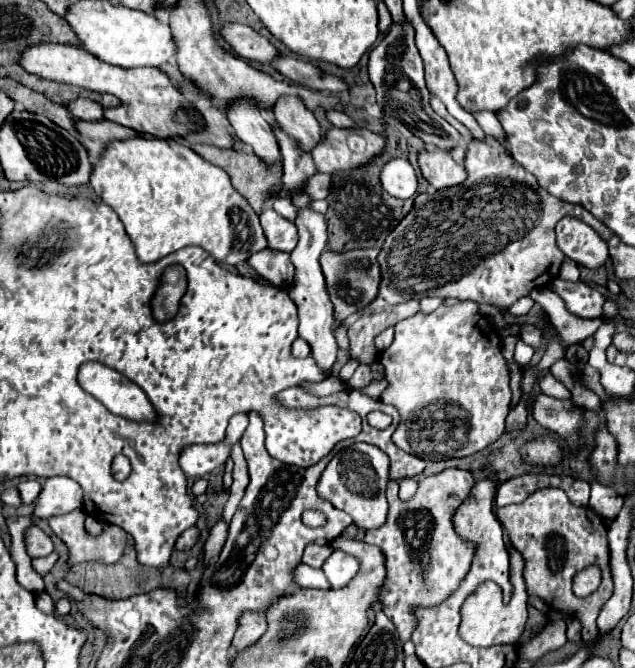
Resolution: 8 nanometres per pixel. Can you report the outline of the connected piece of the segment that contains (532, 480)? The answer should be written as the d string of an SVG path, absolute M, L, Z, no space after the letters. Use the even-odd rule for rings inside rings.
M536 473L512 477L498 487L496 503L498 507L504 507L508 503L520 503L525 501L534 489L536 489Z

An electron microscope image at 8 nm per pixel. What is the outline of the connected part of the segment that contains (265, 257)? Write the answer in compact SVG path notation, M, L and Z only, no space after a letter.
M264 249L248 259L248 263L258 271L260 277L272 281L274 285L280 285L282 289L288 289L292 285L292 273L294 265L290 263L290 255L282 251Z

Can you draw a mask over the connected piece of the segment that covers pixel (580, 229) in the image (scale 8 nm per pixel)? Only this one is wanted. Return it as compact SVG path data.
M572 217L558 221L556 245L566 257L588 269L598 269L608 259L606 241L592 227Z

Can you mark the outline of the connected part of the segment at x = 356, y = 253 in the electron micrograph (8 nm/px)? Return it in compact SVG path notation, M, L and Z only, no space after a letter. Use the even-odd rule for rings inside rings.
M354 249L348 253L332 253L324 251L320 255L322 273L326 277L330 301L334 305L334 317L346 319L352 313L358 313L366 305L374 301L380 287L380 265L378 265L378 249Z

